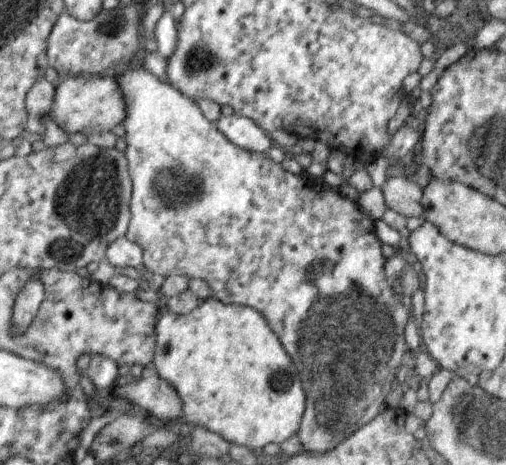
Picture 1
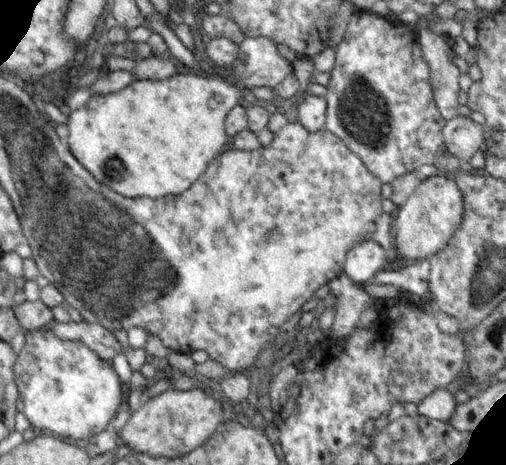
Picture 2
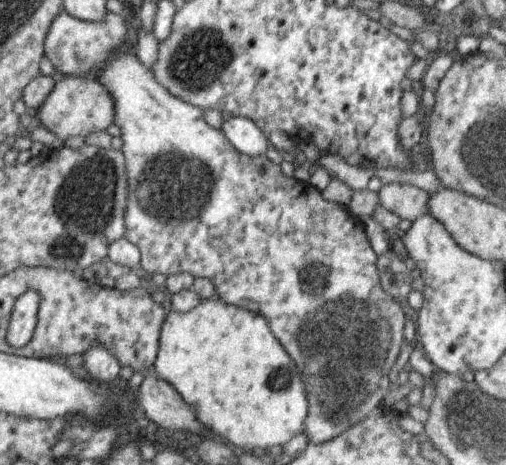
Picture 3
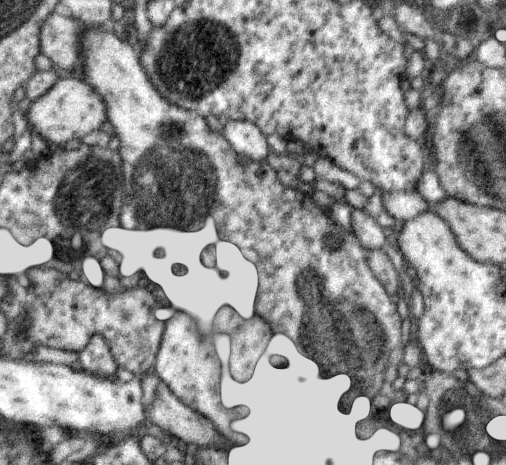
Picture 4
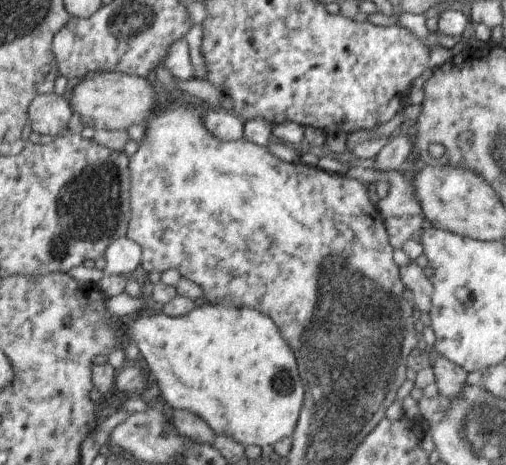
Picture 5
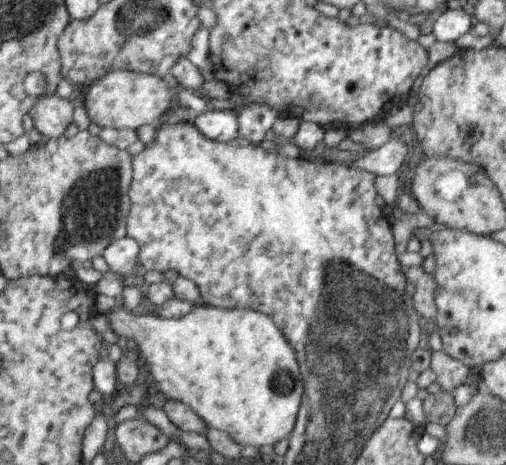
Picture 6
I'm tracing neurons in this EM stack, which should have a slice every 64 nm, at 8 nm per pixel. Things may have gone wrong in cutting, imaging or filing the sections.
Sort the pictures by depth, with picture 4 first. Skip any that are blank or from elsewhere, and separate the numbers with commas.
4, 3, 1, 5, 6, 2

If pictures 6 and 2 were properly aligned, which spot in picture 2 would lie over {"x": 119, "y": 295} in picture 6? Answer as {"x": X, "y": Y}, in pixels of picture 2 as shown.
{"x": 280, "y": 87}

